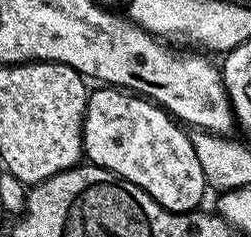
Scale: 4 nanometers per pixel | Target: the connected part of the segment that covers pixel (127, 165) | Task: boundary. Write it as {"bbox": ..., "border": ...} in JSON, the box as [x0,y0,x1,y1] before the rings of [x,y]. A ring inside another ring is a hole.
{"bbox":[83,86,209,212],"border":[[[99,86],[88,95],[83,115],[83,154],[94,167],[104,168],[145,190],[157,203],[170,212],[193,212],[200,207],[203,195],[209,192],[205,173],[190,135],[158,104],[122,88]]]}

